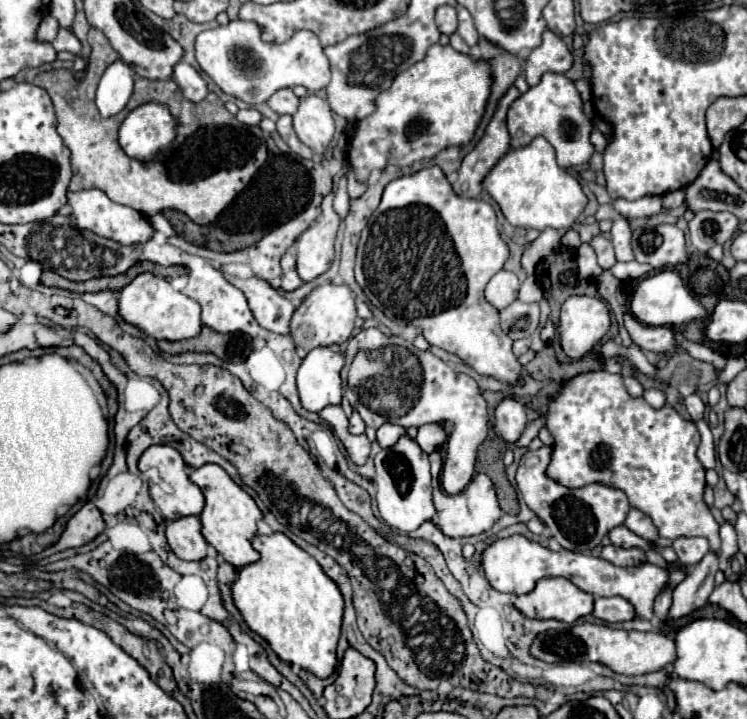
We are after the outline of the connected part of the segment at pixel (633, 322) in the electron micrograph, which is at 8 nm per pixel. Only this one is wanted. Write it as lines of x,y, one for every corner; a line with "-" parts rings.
629,314
629,322
625,322
625,328
627,328
633,344
637,344
641,350
651,350
651,352
659,352
659,354
673,352
675,340
673,340
671,328
641,324
633,314

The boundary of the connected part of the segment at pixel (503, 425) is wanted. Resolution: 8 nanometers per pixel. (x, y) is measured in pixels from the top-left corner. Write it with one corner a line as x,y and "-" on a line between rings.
505,398
495,410
495,428
509,446
515,446
527,428
525,406
513,398

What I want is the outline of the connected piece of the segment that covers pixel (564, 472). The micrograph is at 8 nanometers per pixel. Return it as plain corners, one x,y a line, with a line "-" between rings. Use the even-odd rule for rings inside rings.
605,370
585,372
569,380
561,388
559,396
549,402
547,428
555,438
551,464
547,468
547,474
553,480
559,480
559,484
569,488
581,488
591,482
615,486
627,494
633,508
641,510
653,520
659,536
675,540
675,536
701,534
709,538
711,552
721,554
719,524
703,502
705,468
695,458
699,446
699,430
691,420
681,418
675,408
663,406
661,410
653,410
643,398
631,398
619,374

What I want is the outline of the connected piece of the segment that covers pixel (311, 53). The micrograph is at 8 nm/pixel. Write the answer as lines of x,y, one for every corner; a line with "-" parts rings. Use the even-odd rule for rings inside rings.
231,20
225,26
205,30
197,36
197,62
213,82
225,92
251,106
267,102
277,90
305,86
309,92
327,88
331,80
329,60
319,38
309,30
297,30
283,44
267,44
259,36
259,26
245,20

